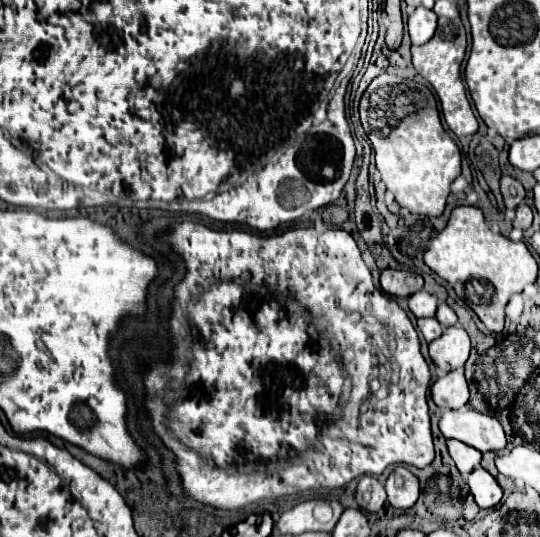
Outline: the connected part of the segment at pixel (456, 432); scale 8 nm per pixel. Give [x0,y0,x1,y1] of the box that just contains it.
[440,409,506,451]

